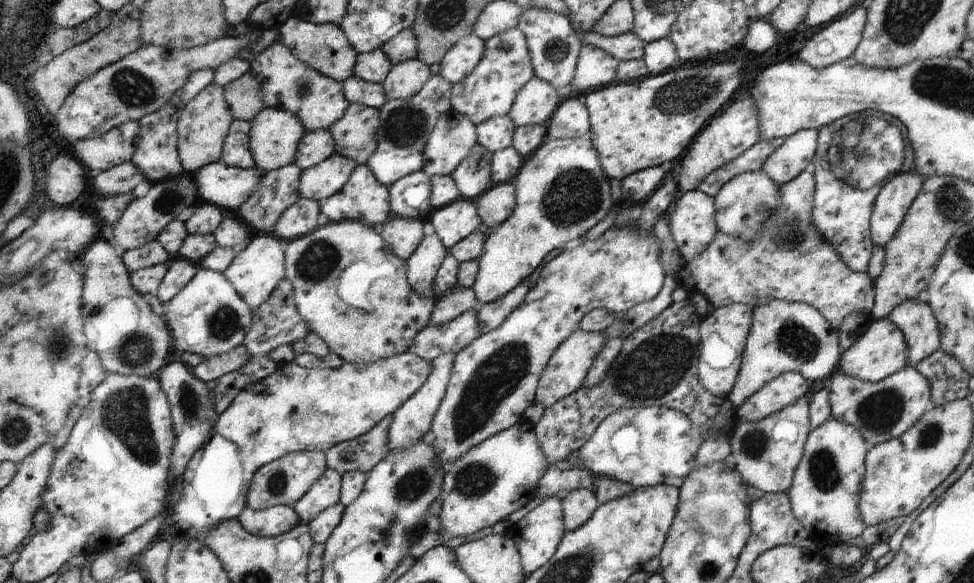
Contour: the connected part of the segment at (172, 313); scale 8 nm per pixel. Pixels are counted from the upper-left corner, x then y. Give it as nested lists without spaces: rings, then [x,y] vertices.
[[[198,268],[194,278],[165,307],[164,322],[172,331],[175,348],[183,353],[199,354],[204,357],[204,360],[214,356],[228,355],[234,348],[243,345],[252,325],[252,310],[237,296],[232,284],[223,274],[211,269]]]

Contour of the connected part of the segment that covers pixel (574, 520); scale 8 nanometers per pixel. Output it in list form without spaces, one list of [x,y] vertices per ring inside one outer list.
[[[579,489],[568,493],[562,500],[563,522],[566,531],[585,526],[601,506],[593,490]]]

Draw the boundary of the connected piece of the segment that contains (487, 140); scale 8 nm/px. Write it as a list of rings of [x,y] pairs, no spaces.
[[[496,116],[475,126],[477,144],[490,153],[511,147],[515,125],[507,116]]]

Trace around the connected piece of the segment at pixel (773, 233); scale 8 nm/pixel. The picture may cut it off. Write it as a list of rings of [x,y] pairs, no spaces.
[[[811,168],[804,170],[794,180],[779,186],[779,206],[765,221],[757,237],[750,241],[741,237],[715,233],[706,249],[690,261],[682,256],[677,262],[677,283],[689,295],[700,294],[714,308],[726,307],[735,303],[754,308],[767,299],[807,303],[814,306],[822,317],[834,328],[840,329],[844,320],[853,313],[870,314],[875,304],[875,289],[871,277],[866,273],[853,272],[838,255],[834,245],[826,241],[814,227],[812,219],[815,196],[815,179]]]

